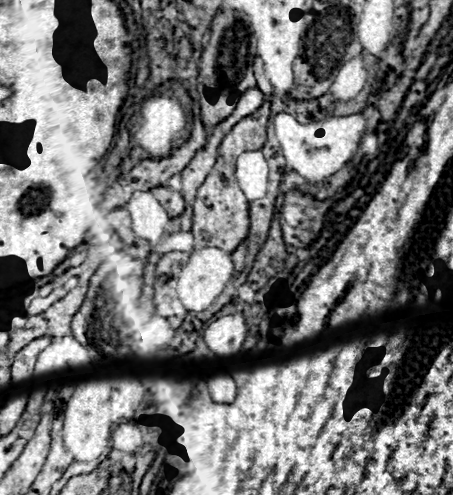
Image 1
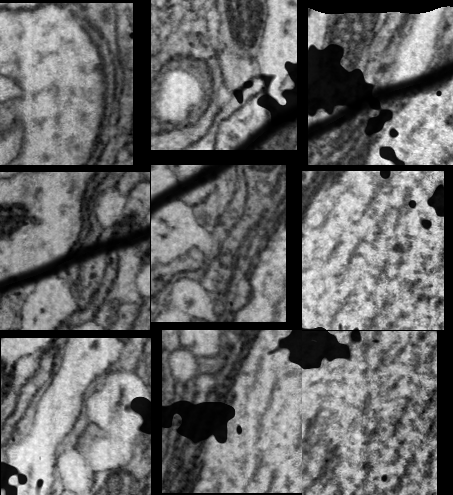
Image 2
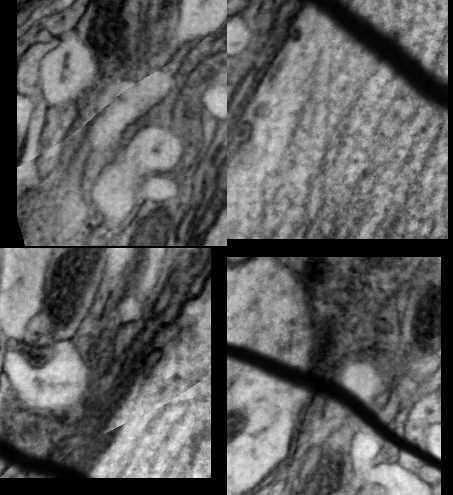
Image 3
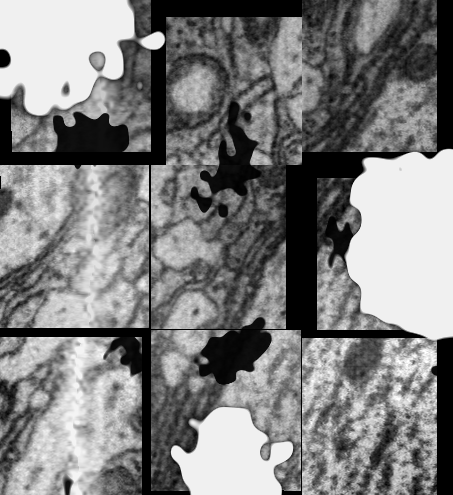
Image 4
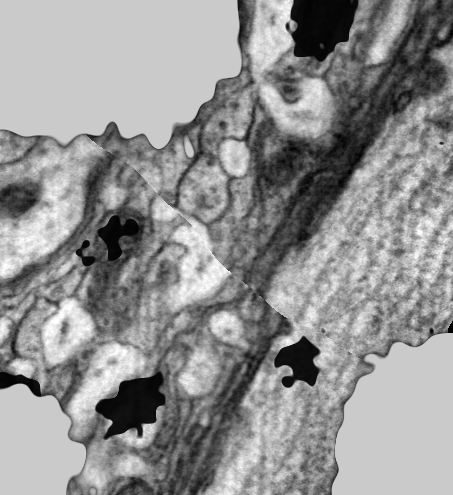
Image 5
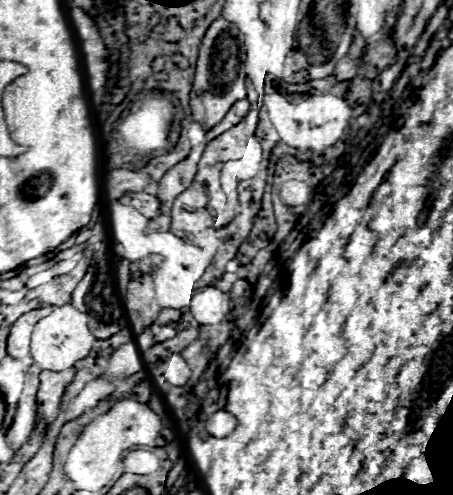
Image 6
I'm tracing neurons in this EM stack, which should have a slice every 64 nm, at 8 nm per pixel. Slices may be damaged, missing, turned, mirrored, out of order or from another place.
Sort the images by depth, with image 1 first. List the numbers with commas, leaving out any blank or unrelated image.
1, 6, 3, 5, 2, 4

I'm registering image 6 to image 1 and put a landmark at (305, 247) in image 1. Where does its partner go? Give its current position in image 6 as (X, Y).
(298, 221)

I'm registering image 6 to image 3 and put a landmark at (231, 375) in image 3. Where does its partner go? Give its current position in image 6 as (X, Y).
(35, 138)

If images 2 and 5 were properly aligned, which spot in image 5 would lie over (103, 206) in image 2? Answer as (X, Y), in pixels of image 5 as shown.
(106, 191)

